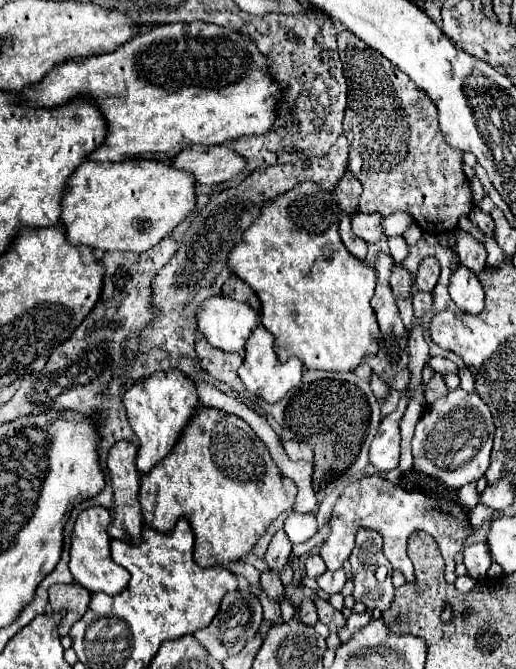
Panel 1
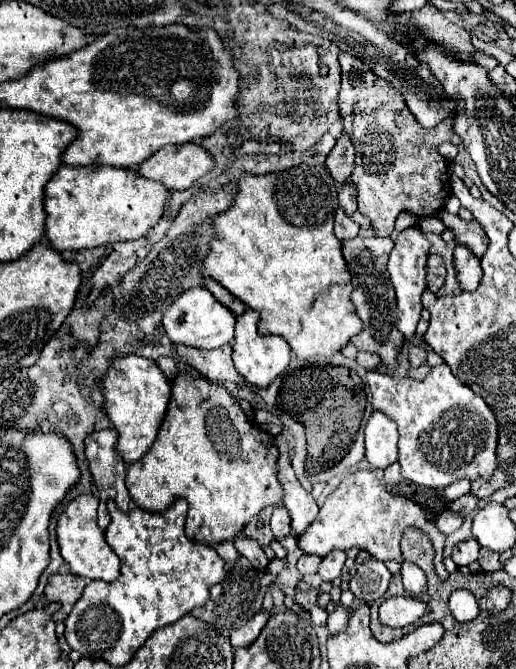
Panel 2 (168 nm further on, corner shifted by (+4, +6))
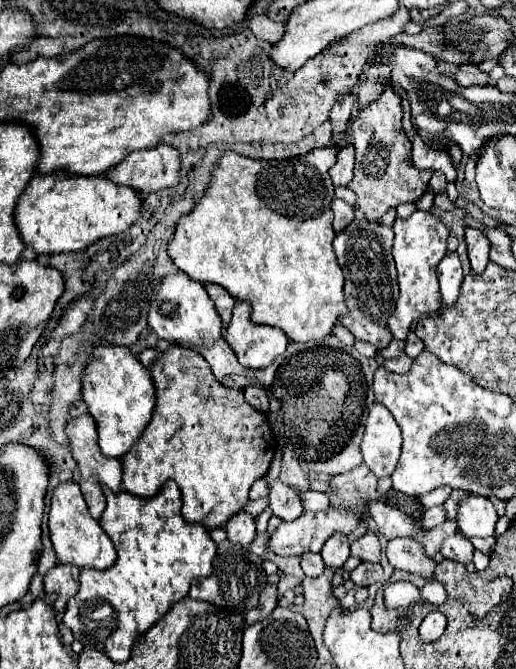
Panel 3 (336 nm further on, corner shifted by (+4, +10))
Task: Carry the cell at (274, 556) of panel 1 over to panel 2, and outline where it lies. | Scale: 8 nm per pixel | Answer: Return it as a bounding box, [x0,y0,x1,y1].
[271,506,291,540]

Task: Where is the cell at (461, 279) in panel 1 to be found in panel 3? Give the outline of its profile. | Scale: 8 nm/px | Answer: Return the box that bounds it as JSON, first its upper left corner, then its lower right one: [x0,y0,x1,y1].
[465,228,489,274]

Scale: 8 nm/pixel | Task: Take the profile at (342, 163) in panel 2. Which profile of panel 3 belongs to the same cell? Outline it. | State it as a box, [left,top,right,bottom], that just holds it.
[331,94,355,148]

